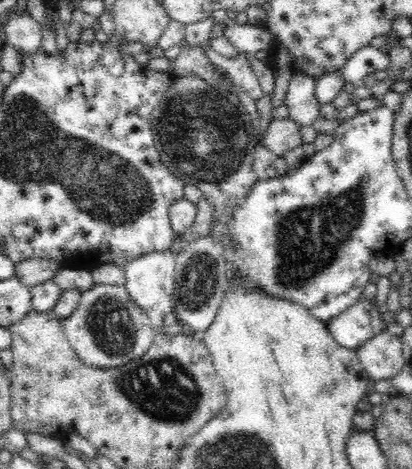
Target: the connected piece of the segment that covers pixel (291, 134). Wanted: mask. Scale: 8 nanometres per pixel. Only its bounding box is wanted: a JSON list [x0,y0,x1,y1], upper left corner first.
[263,118,303,158]

